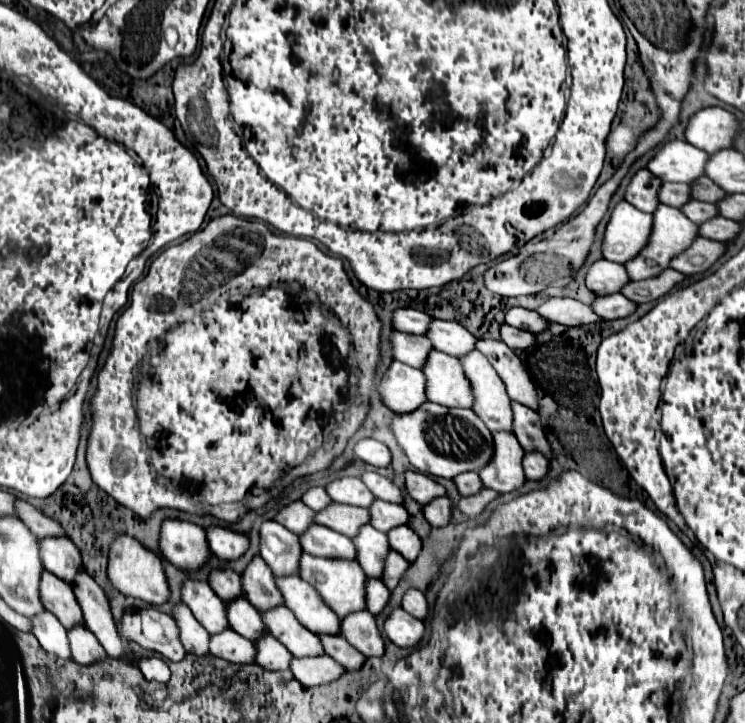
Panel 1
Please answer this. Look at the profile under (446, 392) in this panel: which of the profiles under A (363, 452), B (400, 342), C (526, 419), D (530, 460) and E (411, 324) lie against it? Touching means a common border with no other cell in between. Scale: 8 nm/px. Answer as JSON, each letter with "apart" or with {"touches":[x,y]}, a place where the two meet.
{"A":"apart","B":{"touches":[426,357]},"C":"apart","D":"apart","E":"apart"}

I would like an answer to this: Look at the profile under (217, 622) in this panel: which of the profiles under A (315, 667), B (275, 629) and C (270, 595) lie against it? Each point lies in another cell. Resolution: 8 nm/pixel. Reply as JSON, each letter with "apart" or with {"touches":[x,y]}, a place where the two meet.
{"A":"apart","B":"apart","C":"apart"}

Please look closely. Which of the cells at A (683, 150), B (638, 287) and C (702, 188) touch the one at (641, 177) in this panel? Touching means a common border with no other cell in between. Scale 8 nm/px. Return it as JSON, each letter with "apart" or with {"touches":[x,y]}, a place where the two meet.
{"A":{"touches":[654,174]},"B":"apart","C":"apart"}

